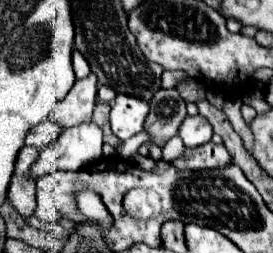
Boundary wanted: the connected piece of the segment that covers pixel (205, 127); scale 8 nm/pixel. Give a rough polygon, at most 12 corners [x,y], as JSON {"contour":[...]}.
{"contour":[[199,114],[179,128],[187,148],[207,144],[213,128]]}

